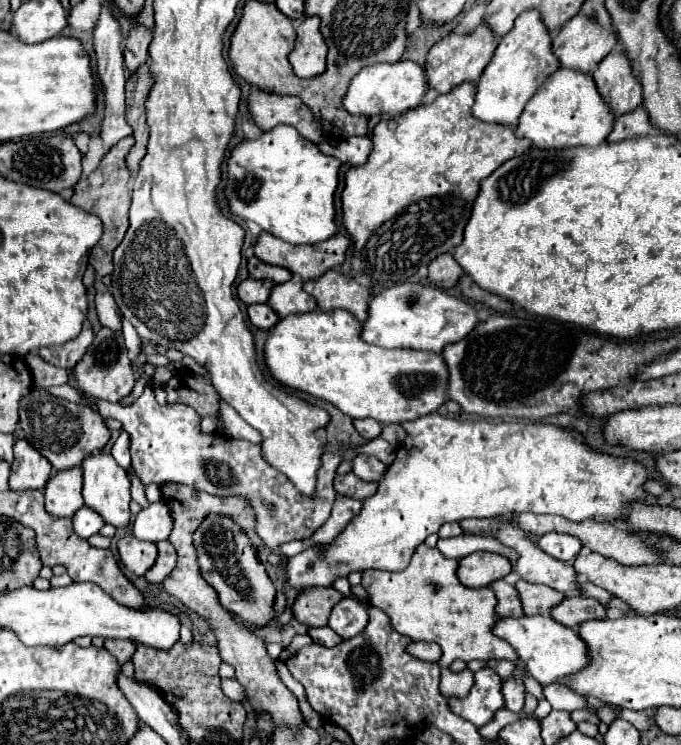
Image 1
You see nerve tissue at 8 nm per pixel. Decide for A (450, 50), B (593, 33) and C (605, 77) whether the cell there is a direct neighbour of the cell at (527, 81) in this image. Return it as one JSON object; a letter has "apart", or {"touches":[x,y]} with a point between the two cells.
{"A":{"touches":[489,61]},"B":{"touches":[553,50]},"C":"apart"}

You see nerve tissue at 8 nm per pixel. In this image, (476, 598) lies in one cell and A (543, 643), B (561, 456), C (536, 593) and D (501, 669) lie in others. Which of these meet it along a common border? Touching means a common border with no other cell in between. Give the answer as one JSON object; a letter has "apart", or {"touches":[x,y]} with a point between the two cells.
{"A":{"touches":[503,639]},"B":{"touches":[395,570]},"C":"apart","D":{"touches":[502,659]}}

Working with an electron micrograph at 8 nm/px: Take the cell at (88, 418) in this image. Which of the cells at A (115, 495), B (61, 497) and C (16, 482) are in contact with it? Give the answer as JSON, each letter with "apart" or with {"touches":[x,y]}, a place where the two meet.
{"A":{"touches":[89,454]},"B":{"touches":[67,468]},"C":{"touches":[38,451]}}

